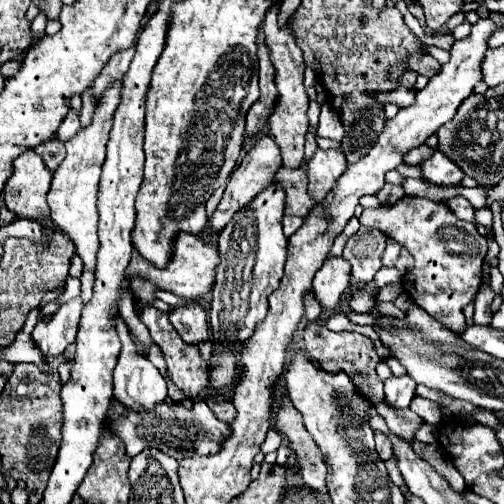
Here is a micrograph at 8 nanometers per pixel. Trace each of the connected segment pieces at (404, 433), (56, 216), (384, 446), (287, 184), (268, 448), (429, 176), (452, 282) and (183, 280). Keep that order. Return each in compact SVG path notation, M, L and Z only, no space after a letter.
M380 402L376 410L384 416L388 430L400 438L414 440L414 434L424 424L424 420L418 418L412 410L396 410L396 408L386 408L386 406L388 406L386 402Z
M116 82L112 88L106 90L102 96L100 104L94 110L92 124L84 130L80 130L72 140L66 142L66 158L54 172L54 180L48 192L48 204L50 204L50 218L54 224L66 232L74 244L76 244L76 254L84 260L84 270L96 270L96 252L98 252L98 184L100 184L100 174L102 174L102 164L106 158L106 142L110 136L112 128L112 114L120 102L120 88L122 82Z
M376 432L376 452L378 452L378 458L380 458L382 462L390 460L390 456L392 456L390 442L388 442L388 438L384 436L384 432Z
M280 168L276 172L276 182L286 190L286 208L290 216L308 216L316 206L314 198L308 194L308 176L302 168Z
M270 428L270 430L268 430L268 436L266 436L264 444L262 444L262 452L264 452L264 454L268 454L268 452L276 452L276 450L280 448L280 444L282 444L282 436L280 436L280 432L274 430L274 428Z
M438 150L420 164L420 170L422 178L426 178L430 184L440 186L458 186L460 180L464 178L462 170Z
M404 196L392 206L364 210L360 224L378 228L398 244L406 246L414 256L414 268L404 276L404 290L424 308L432 318L454 332L464 332L466 318L462 308L474 300L480 286L482 264L486 260L488 244L478 234L474 222L464 222L444 202Z
M178 234L174 240L174 256L168 262L168 266L164 270L152 266L150 262L146 262L136 250L132 252L132 260L128 264L126 270L126 278L130 280L132 276L142 276L146 280L150 280L152 284L156 284L160 290L172 292L176 296L184 296L184 298L200 298L206 296L216 280L216 266L220 264L220 256L218 256L218 248L212 242L204 242L198 236L192 234Z

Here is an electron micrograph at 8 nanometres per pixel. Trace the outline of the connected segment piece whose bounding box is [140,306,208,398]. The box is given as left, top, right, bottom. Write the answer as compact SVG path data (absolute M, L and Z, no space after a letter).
M148 306L148 308L142 312L140 320L142 320L142 322L146 324L146 328L150 330L152 340L160 346L160 350L162 350L162 354L164 354L164 358L166 358L166 364L168 364L168 376L174 380L174 384L176 384L182 392L186 392L188 396L192 396L192 398L196 398L200 392L204 392L206 386L208 386L208 366L206 366L206 362L202 360L198 348L186 344L186 342L178 336L178 332L174 332L174 326L170 324L168 314L166 314L166 312L160 312L158 308Z

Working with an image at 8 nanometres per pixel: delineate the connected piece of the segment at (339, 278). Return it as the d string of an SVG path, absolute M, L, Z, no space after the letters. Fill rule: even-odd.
M344 256L328 258L314 276L314 294L320 306L334 310L342 292L350 286L350 264Z

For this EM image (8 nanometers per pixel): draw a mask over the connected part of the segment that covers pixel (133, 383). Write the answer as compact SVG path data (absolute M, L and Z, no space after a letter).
M122 318L116 320L116 328L118 328L118 336L122 340L122 352L120 352L116 370L114 370L114 400L118 400L120 404L126 404L128 408L152 410L158 402L166 400L166 396L168 396L166 394L166 382L146 356L136 354L136 346L134 346L132 336L128 332L128 326Z

